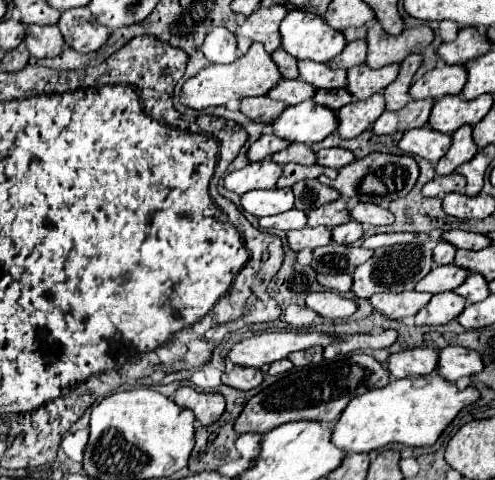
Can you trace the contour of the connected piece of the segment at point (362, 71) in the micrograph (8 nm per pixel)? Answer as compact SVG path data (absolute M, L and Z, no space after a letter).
M360 64L348 70L348 92L356 96L356 100L366 100L368 96L382 92L388 84L398 78L400 64L388 64L384 68L370 68L368 64Z

